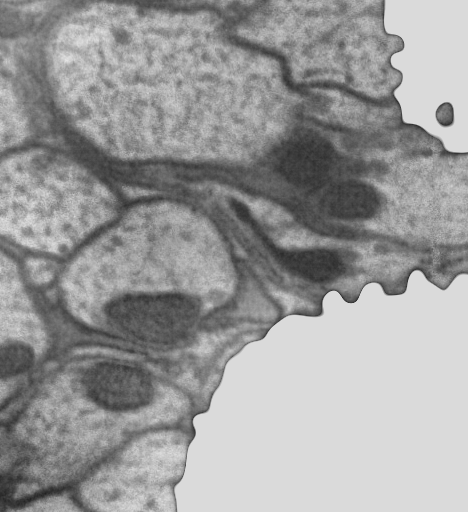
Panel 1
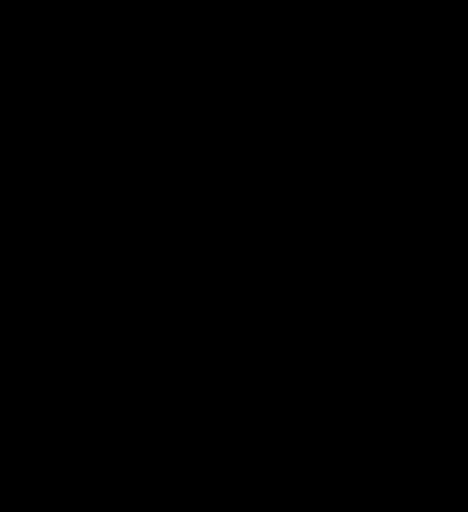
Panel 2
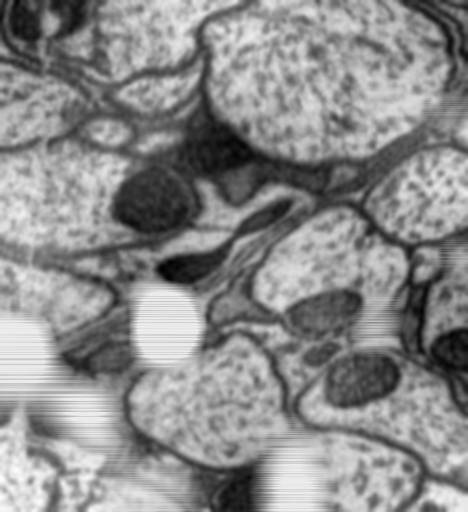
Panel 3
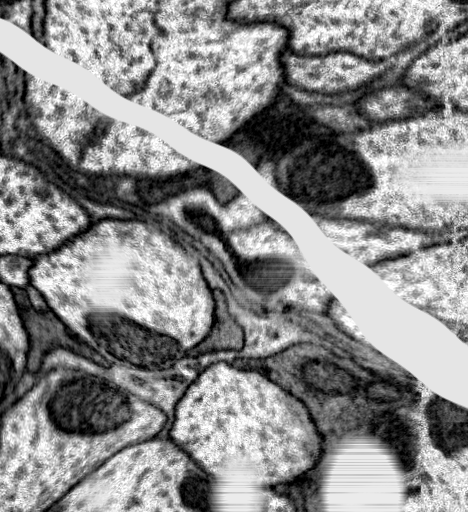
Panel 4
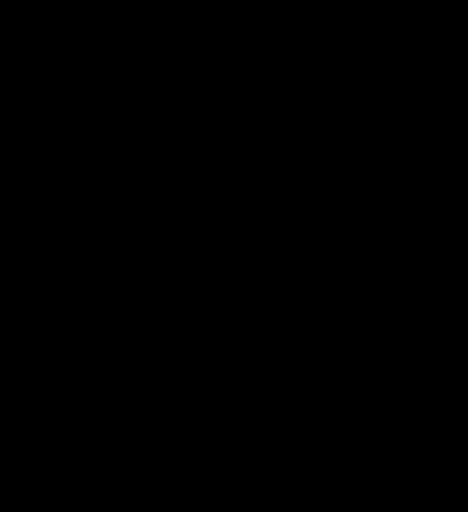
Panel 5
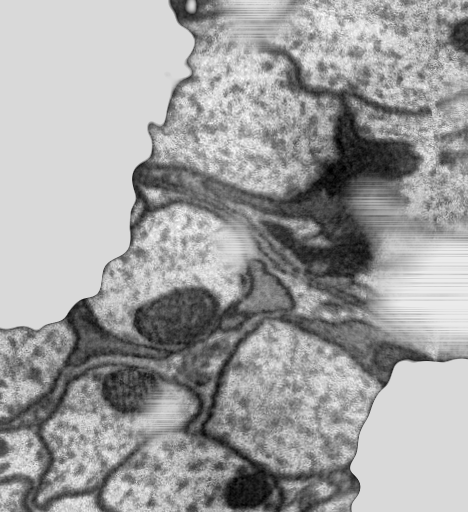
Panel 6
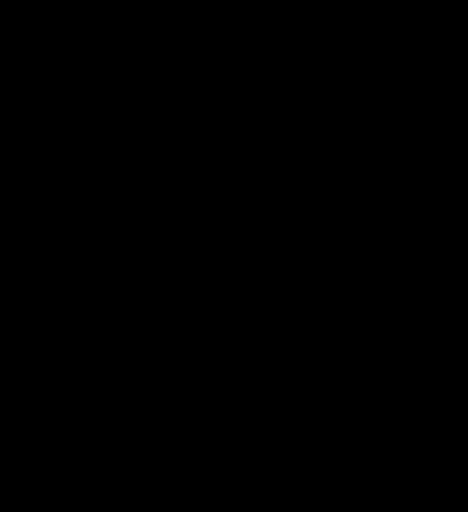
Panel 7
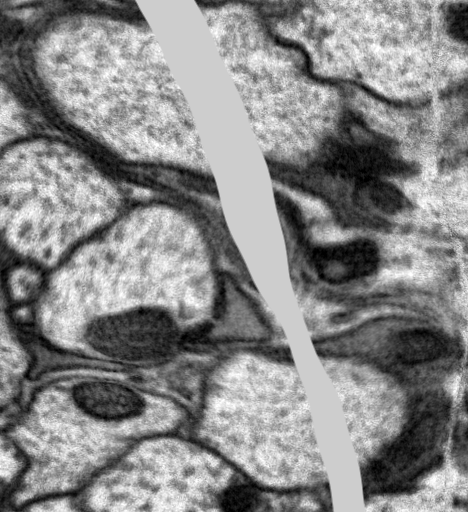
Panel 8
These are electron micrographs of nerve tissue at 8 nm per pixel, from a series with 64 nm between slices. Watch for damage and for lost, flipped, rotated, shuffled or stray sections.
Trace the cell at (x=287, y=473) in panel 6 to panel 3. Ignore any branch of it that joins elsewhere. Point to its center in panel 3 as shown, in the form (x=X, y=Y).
(x=220, y=406)

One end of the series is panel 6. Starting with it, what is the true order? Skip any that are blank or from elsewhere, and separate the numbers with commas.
6, 8, 1, 4, 3

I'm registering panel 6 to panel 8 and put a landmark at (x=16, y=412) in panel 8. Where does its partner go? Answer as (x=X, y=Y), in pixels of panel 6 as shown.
(x=47, y=403)

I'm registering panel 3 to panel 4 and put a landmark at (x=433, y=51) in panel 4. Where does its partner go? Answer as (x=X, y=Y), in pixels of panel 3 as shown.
(x=54, y=87)

